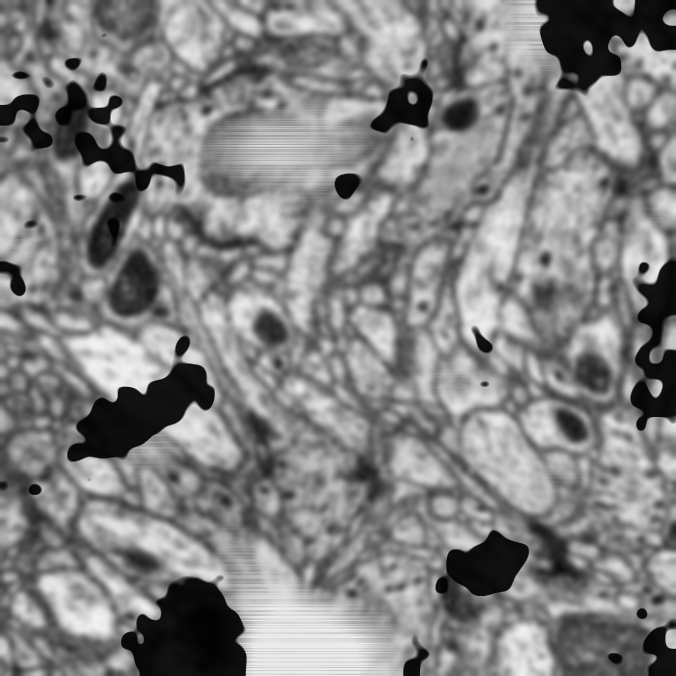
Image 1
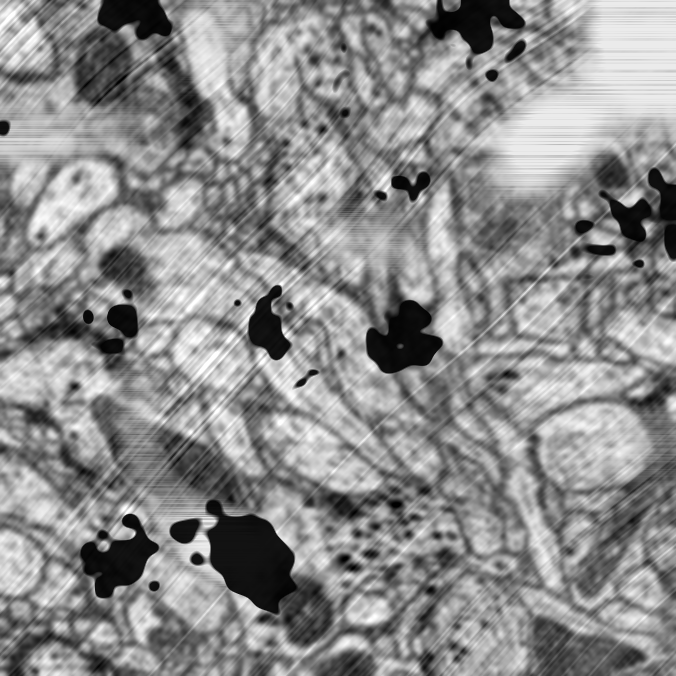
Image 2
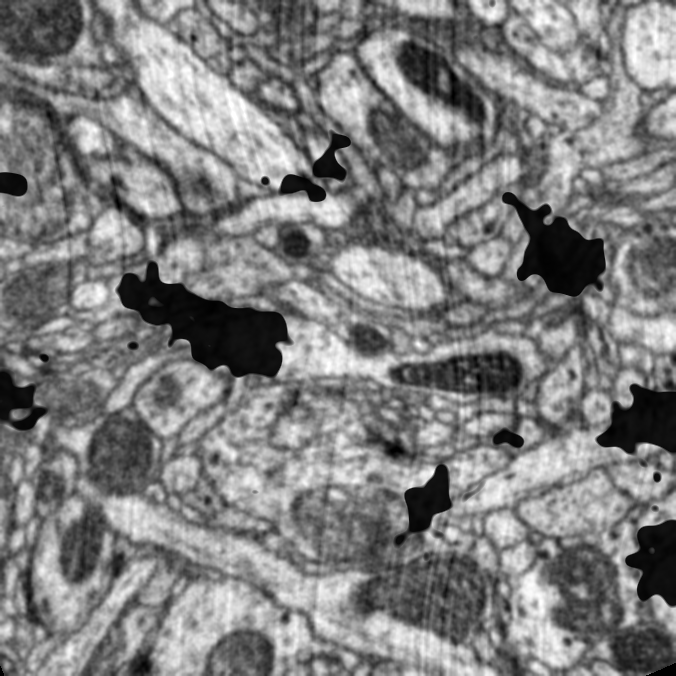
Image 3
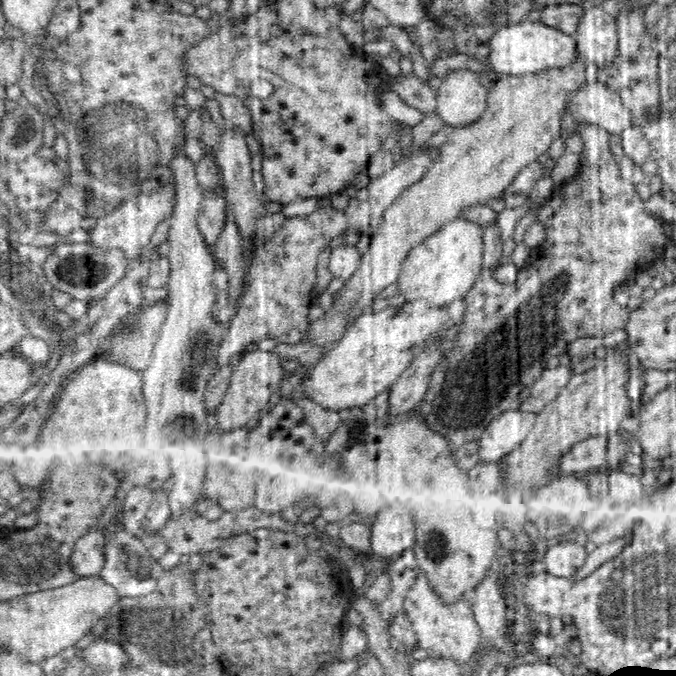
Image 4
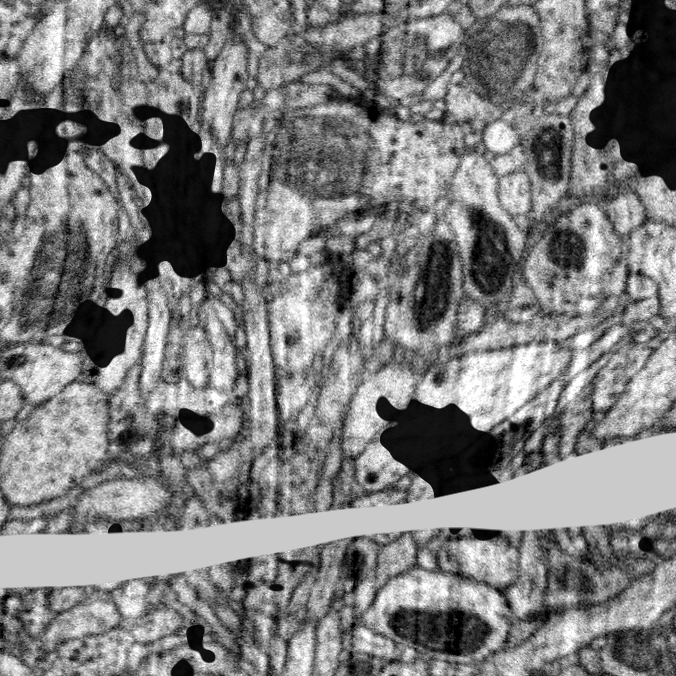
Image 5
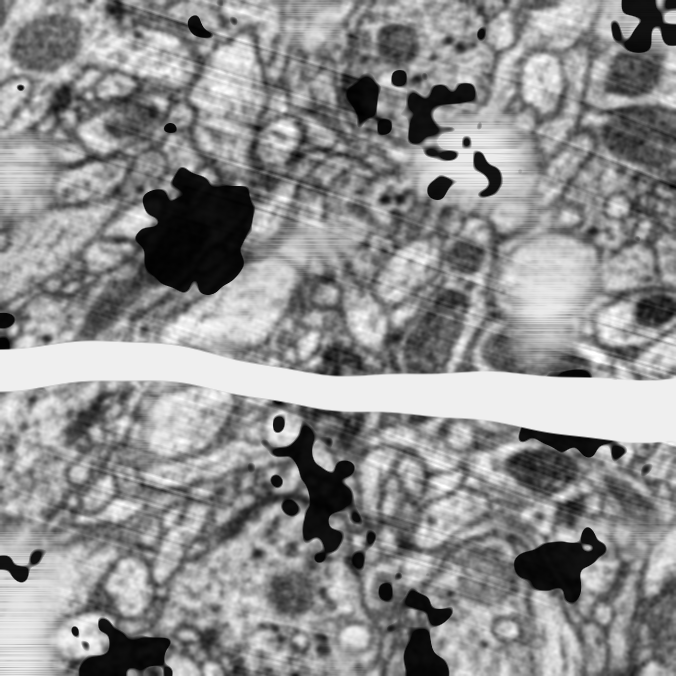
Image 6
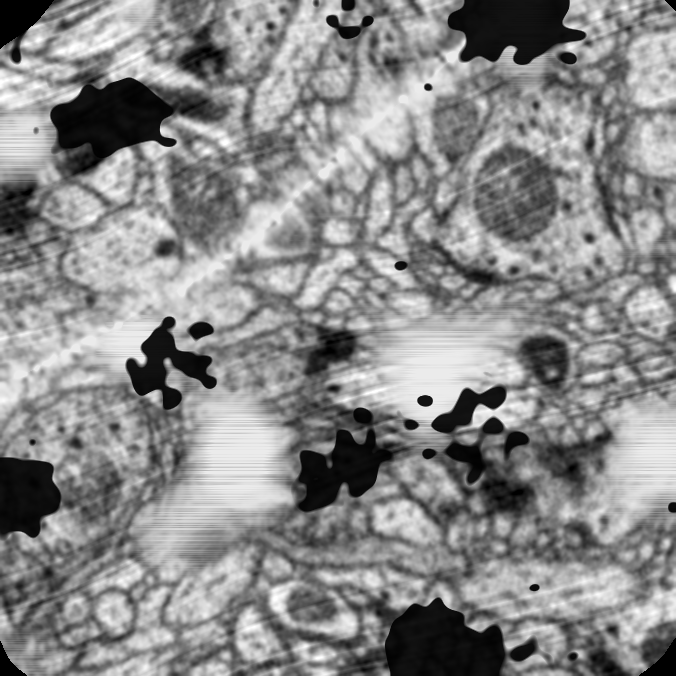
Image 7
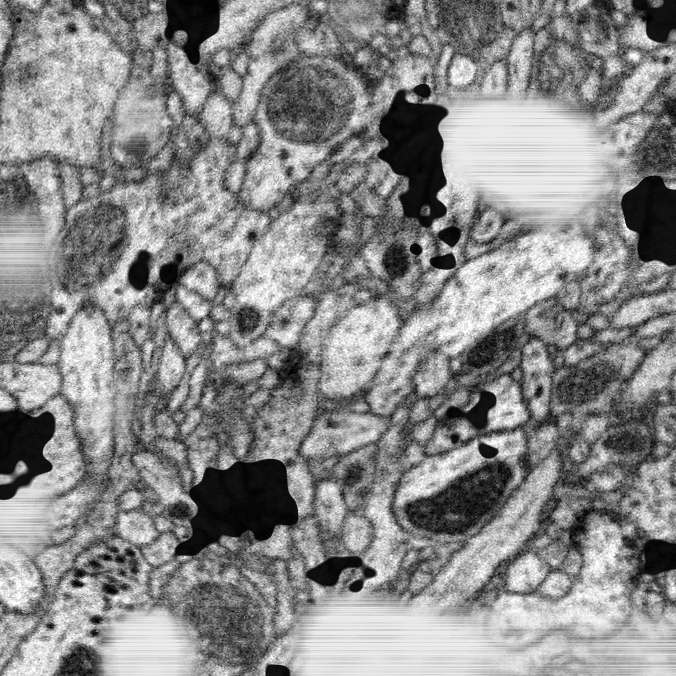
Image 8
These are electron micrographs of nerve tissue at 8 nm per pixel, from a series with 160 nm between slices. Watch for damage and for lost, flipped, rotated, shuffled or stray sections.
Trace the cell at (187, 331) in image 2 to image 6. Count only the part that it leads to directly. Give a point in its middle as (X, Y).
(181, 422)

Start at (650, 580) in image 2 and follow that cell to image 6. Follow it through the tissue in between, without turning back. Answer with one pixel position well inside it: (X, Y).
(555, 174)

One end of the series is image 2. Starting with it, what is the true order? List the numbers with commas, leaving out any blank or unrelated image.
2, 4, 6, 7, 1, 5, 8, 3

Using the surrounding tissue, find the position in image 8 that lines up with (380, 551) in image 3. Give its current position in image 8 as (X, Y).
(64, 263)

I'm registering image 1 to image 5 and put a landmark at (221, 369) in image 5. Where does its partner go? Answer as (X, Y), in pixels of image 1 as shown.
(364, 363)

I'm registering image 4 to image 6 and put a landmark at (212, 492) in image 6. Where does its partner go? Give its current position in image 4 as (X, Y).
(403, 202)

